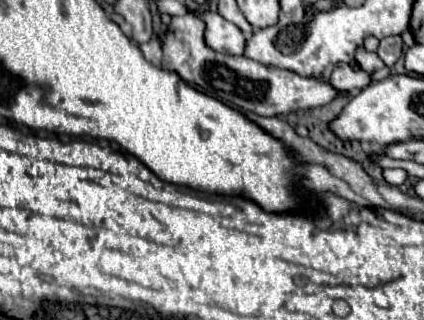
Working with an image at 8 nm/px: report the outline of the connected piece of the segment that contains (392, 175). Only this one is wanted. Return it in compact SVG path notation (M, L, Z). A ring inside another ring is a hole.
M383 170L383 180L391 186L401 186L407 178L405 170Z

